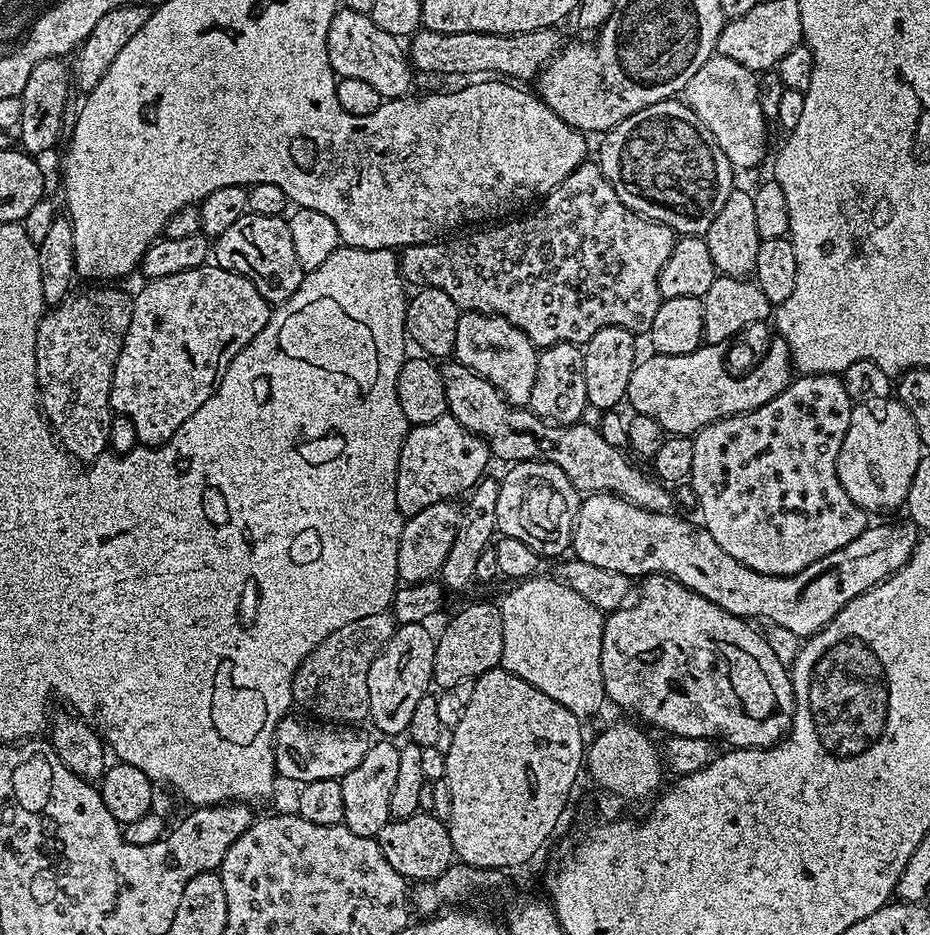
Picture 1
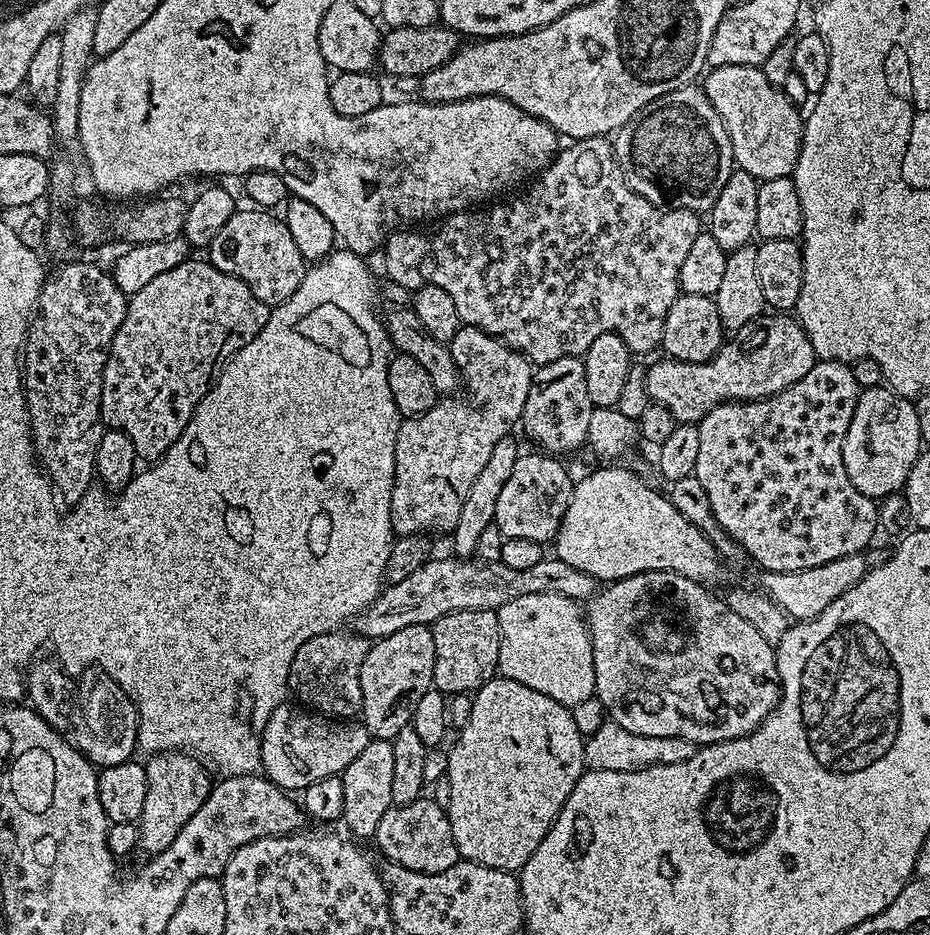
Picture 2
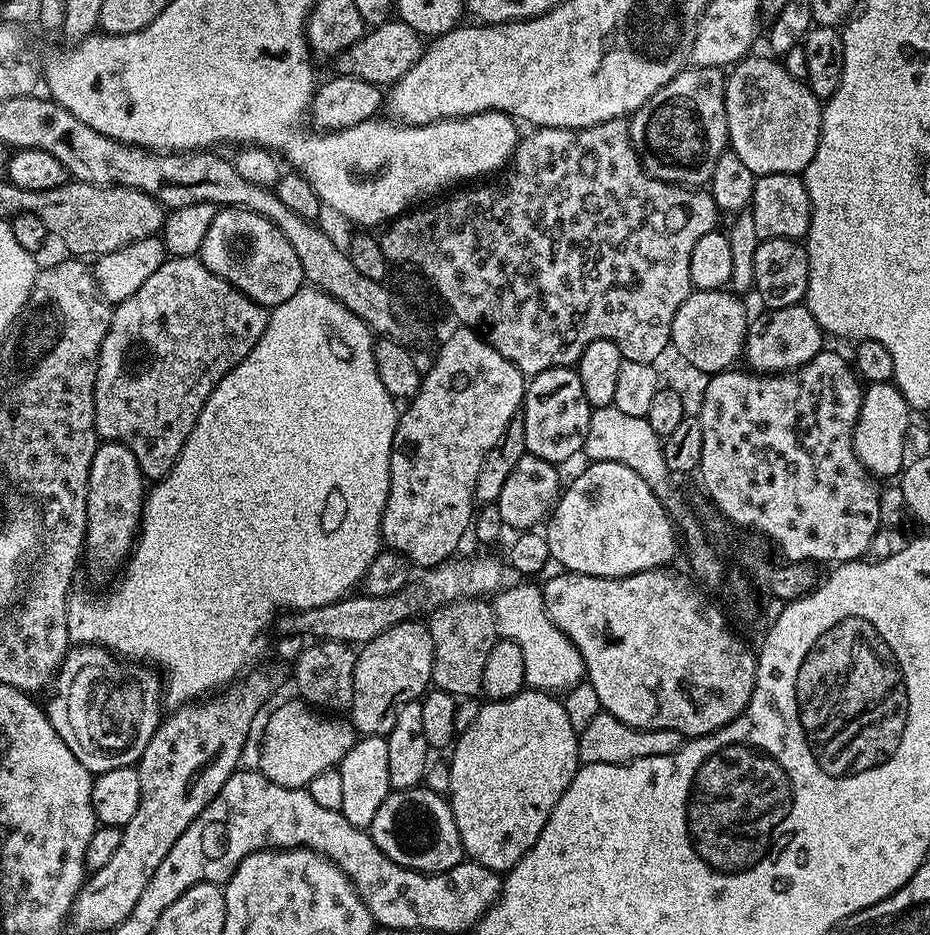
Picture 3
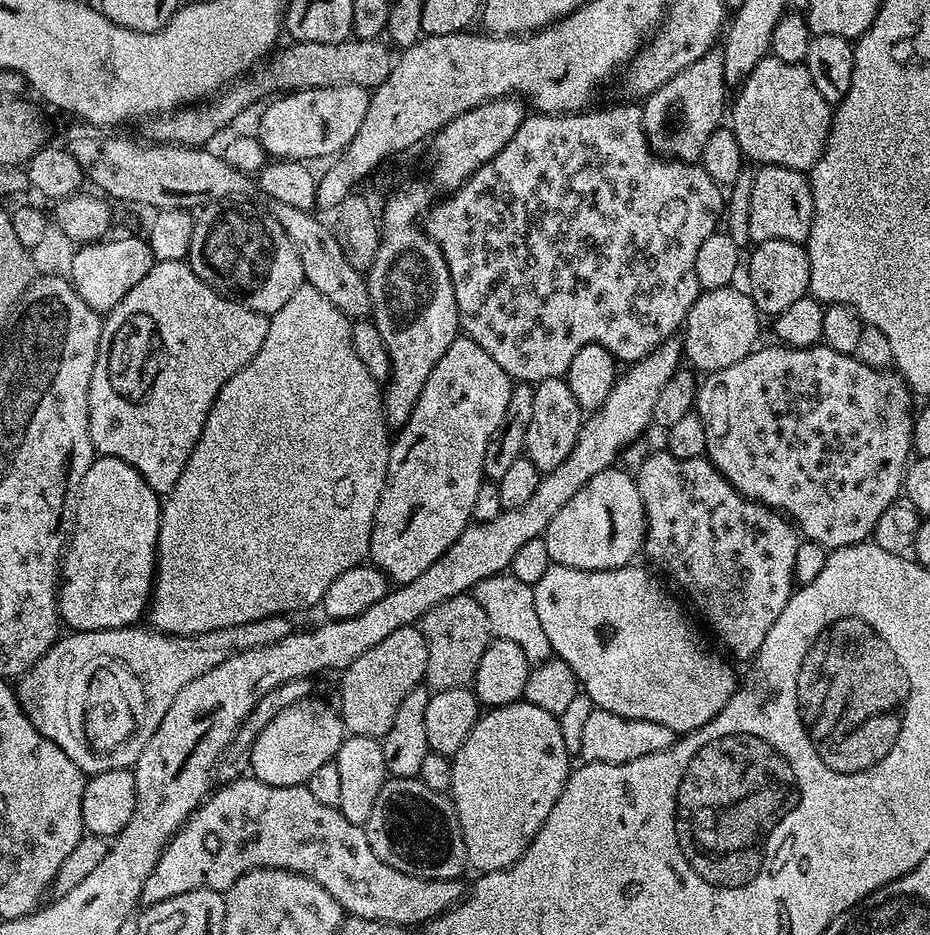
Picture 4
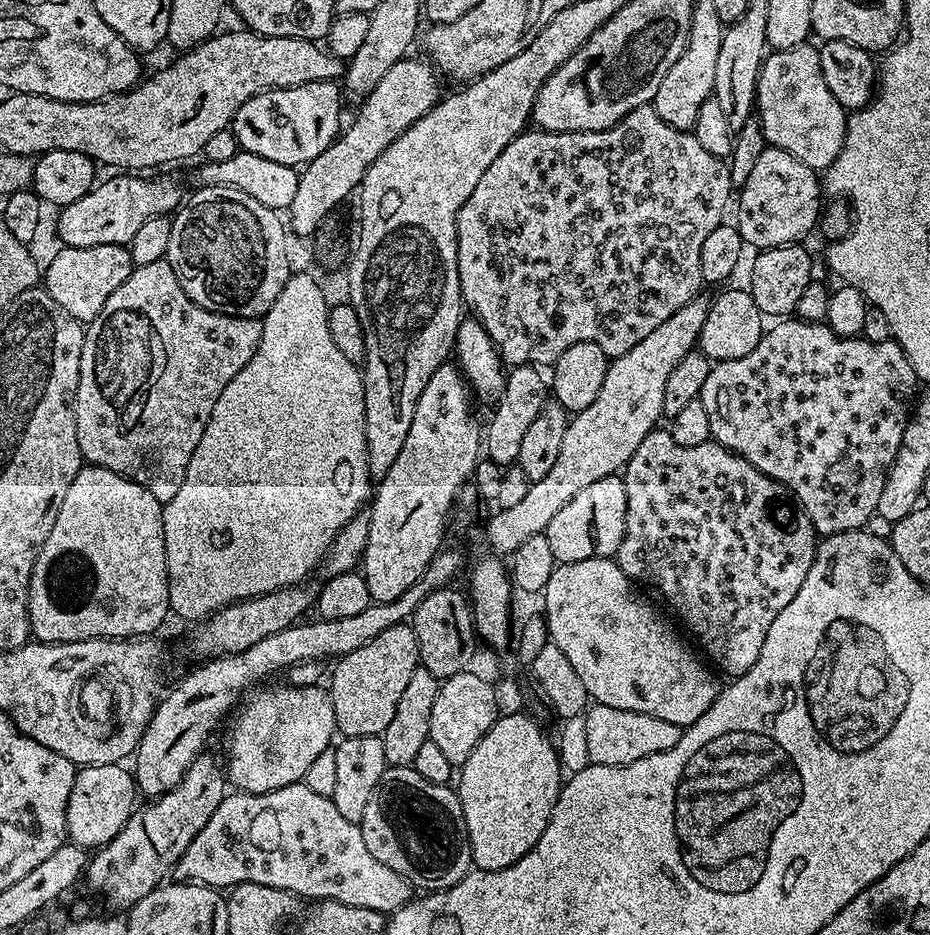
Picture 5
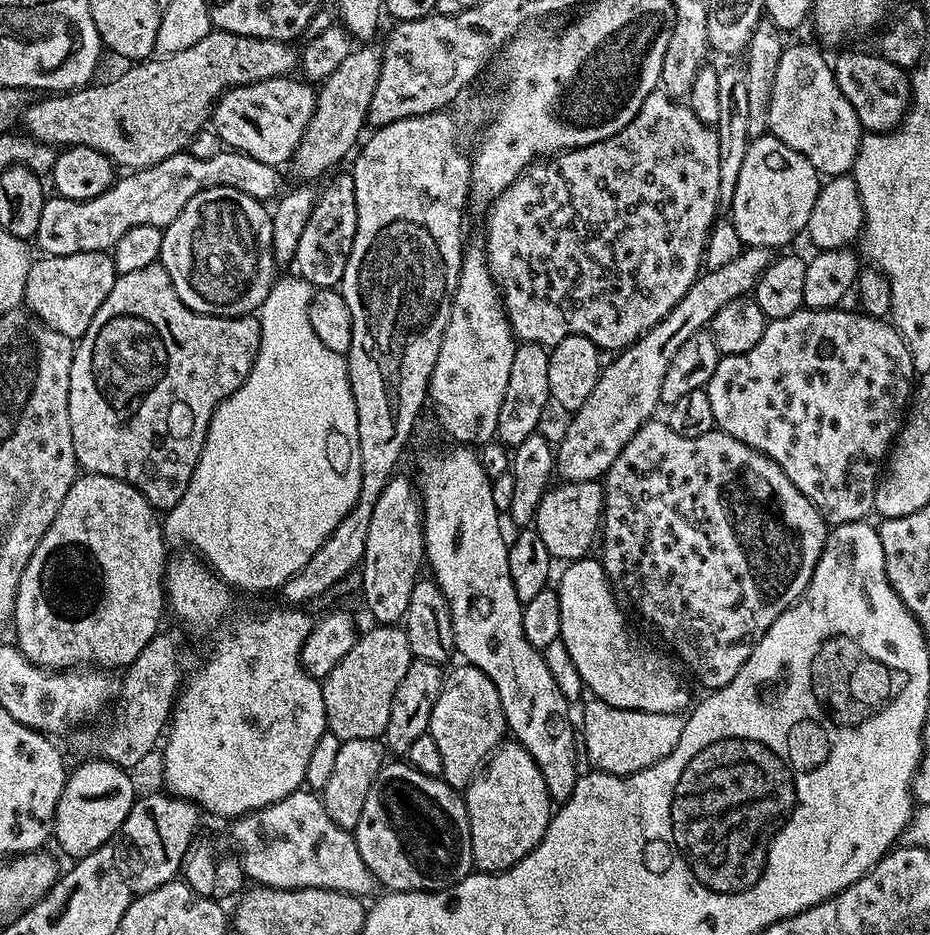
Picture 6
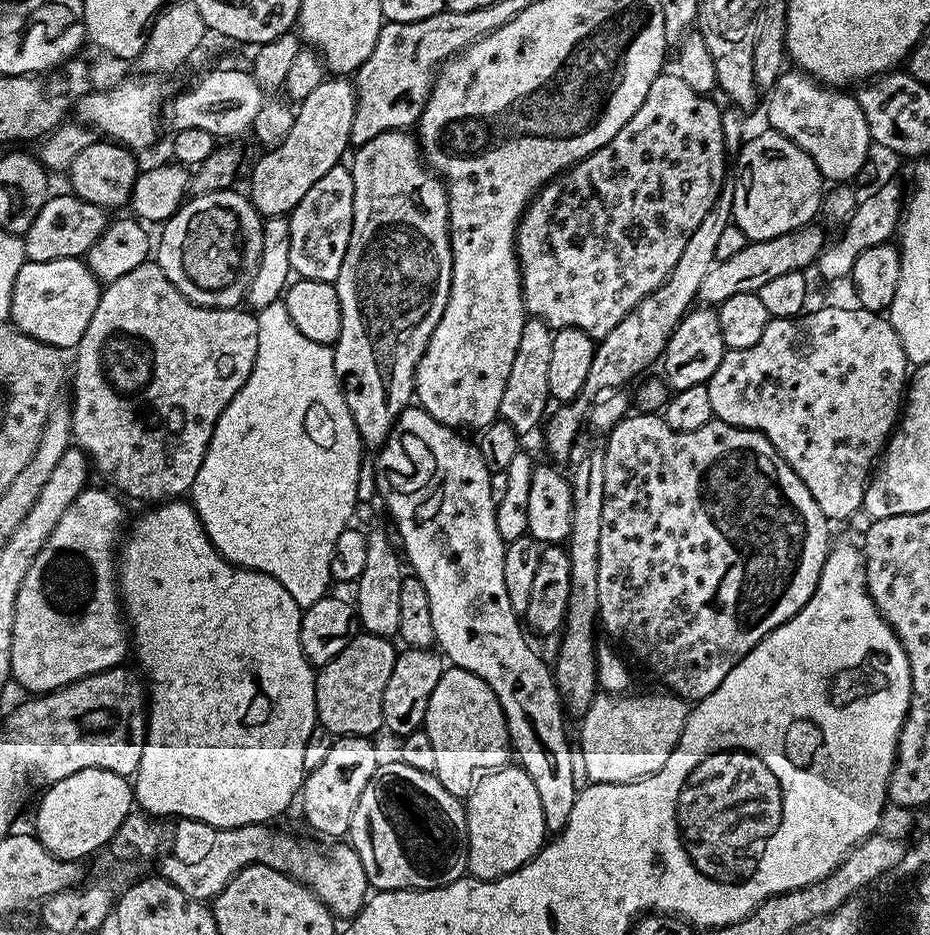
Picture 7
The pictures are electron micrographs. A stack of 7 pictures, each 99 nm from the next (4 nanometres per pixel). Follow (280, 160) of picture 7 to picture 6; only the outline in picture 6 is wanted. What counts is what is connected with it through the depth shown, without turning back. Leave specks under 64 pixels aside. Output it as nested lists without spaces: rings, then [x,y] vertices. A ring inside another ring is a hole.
[[[368,42],[363,46],[353,47],[352,52],[346,54],[342,66],[338,66],[338,70],[334,70],[334,74],[330,74],[330,78],[326,78],[319,85],[316,113],[310,118],[302,142],[290,161],[293,174],[302,179],[299,181],[314,182],[312,180],[342,161],[348,154],[350,156],[357,147],[361,139],[360,131],[366,128],[370,98],[374,98],[374,86],[378,84],[380,73],[382,52],[374,45],[375,43]]]

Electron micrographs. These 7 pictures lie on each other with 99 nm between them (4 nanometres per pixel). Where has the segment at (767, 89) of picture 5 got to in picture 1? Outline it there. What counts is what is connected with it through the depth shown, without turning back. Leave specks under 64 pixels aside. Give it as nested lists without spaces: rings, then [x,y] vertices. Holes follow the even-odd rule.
[[[713,54],[690,78],[686,89],[686,103],[710,126],[710,134],[722,146],[722,154],[733,169],[756,168],[768,152],[769,121],[764,119],[760,105],[760,85],[757,77],[746,66],[725,56]]]

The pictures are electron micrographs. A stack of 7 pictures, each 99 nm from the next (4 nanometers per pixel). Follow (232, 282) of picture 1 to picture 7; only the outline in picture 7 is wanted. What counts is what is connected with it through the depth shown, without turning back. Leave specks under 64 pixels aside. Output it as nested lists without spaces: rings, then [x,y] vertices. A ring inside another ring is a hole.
[[[146,262],[142,266],[134,266],[130,274],[122,274],[112,284],[101,291],[98,310],[94,310],[94,318],[90,318],[90,326],[86,326],[86,334],[82,334],[80,343],[74,349],[76,369],[70,372],[70,388],[72,384],[72,439],[89,461],[109,480],[113,489],[121,488],[128,496],[136,500],[152,500],[151,502],[167,502],[191,493],[194,478],[198,478],[198,470],[202,470],[202,462],[206,458],[206,450],[210,438],[214,434],[214,426],[218,418],[230,406],[234,394],[242,390],[246,378],[250,378],[250,370],[254,370],[254,362],[258,358],[258,322],[251,311],[243,307],[204,308],[187,300],[166,278],[166,274],[155,262]]]

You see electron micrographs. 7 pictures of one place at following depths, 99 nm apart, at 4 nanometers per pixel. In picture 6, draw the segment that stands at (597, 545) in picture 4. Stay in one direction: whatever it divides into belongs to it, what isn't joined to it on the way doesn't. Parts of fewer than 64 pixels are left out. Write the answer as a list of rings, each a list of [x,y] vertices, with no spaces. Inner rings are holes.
[[[587,480],[586,482],[560,482],[549,487],[540,502],[534,527],[536,532],[546,542],[546,550],[557,561],[571,562],[589,555],[592,543],[597,543],[598,533],[602,528],[604,514],[603,483]]]

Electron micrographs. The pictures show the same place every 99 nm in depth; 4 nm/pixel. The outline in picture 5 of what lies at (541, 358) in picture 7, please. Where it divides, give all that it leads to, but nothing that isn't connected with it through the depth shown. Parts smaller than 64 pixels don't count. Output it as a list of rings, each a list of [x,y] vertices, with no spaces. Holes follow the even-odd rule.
[[[518,364],[507,373],[504,381],[504,391],[500,393],[495,401],[496,413],[492,416],[492,421],[486,424],[486,431],[482,436],[482,448],[487,459],[501,466],[512,466],[516,464],[518,450],[522,446],[522,437],[526,435],[526,430],[538,418],[542,406],[550,399],[550,388],[546,383],[539,367],[535,364]]]

